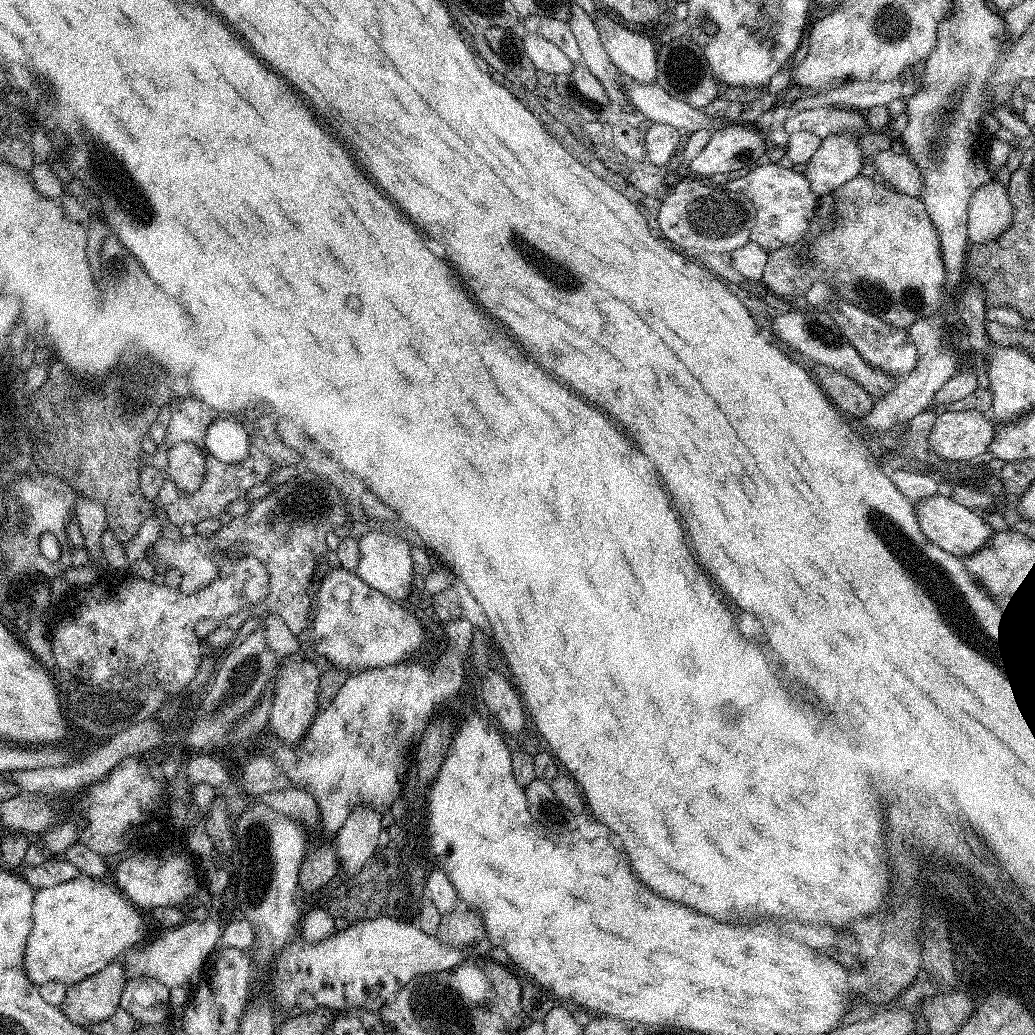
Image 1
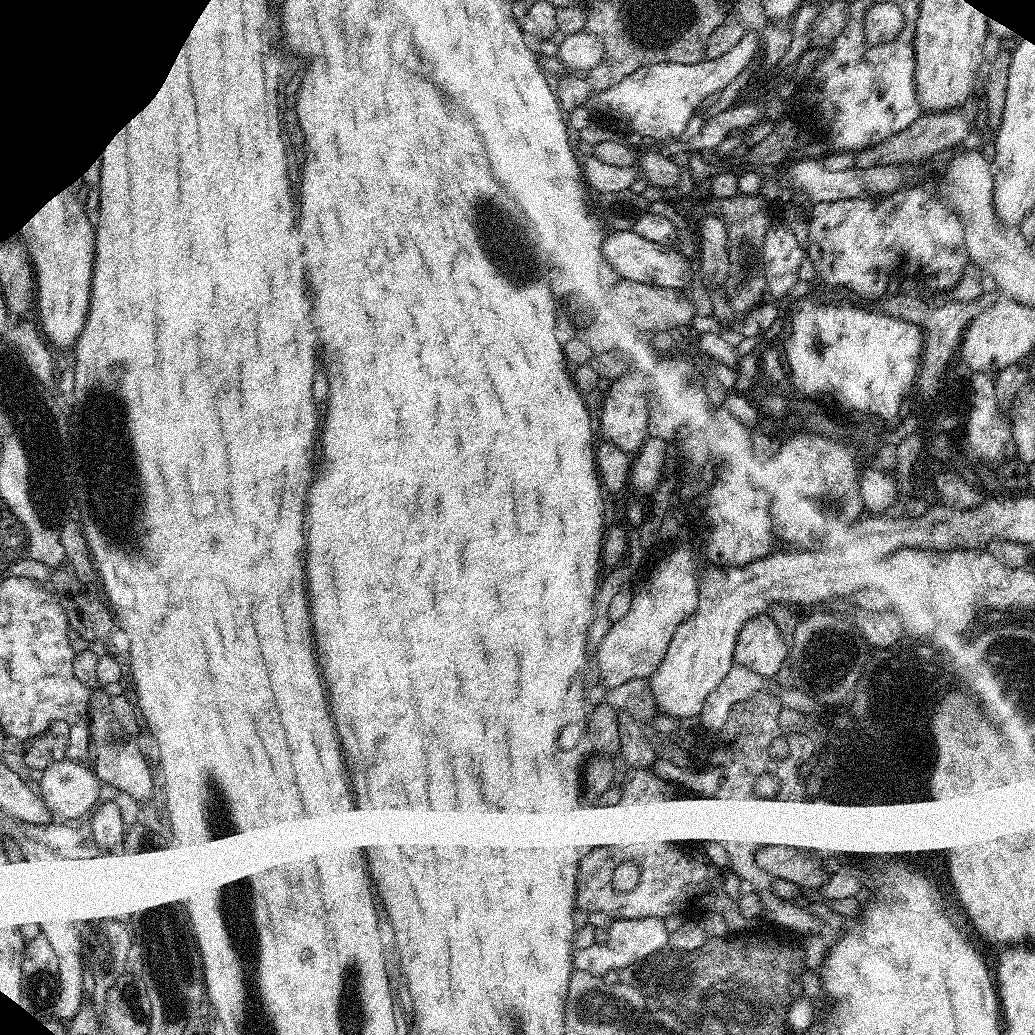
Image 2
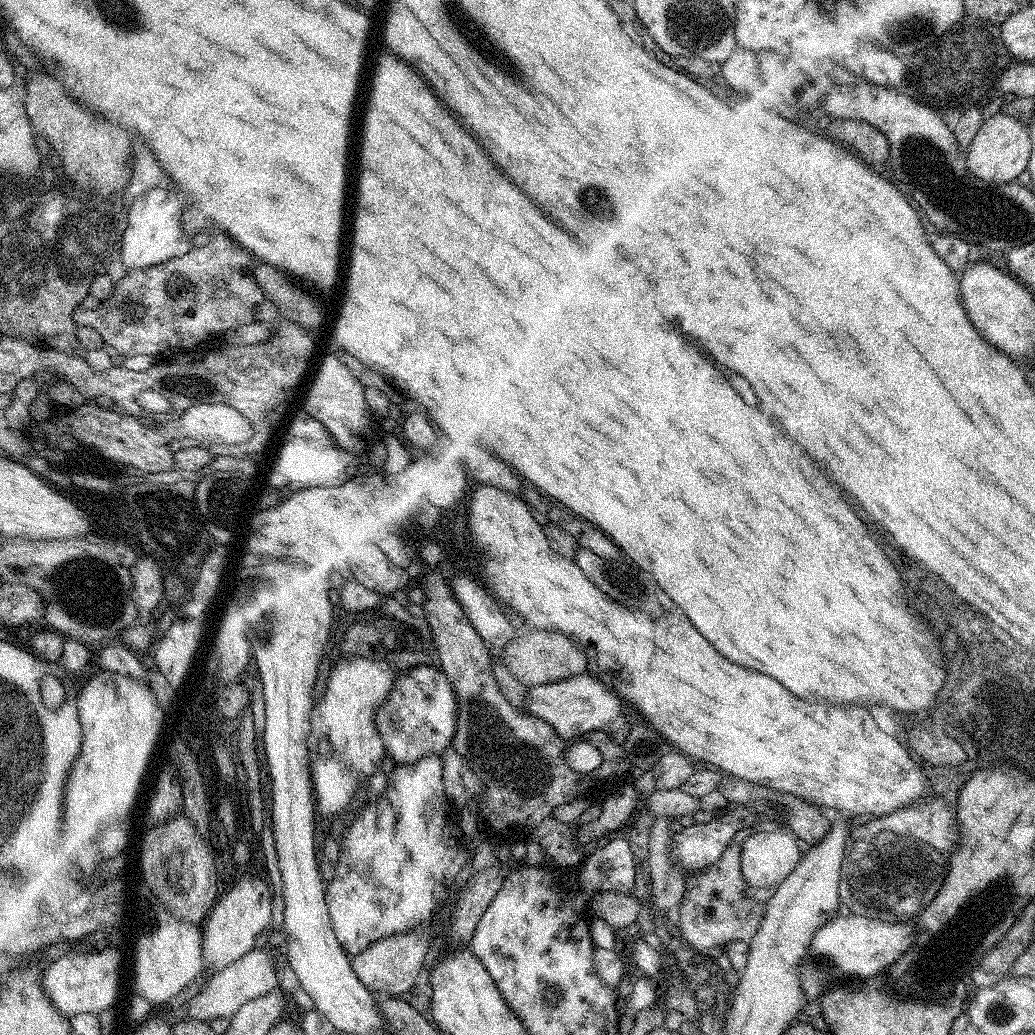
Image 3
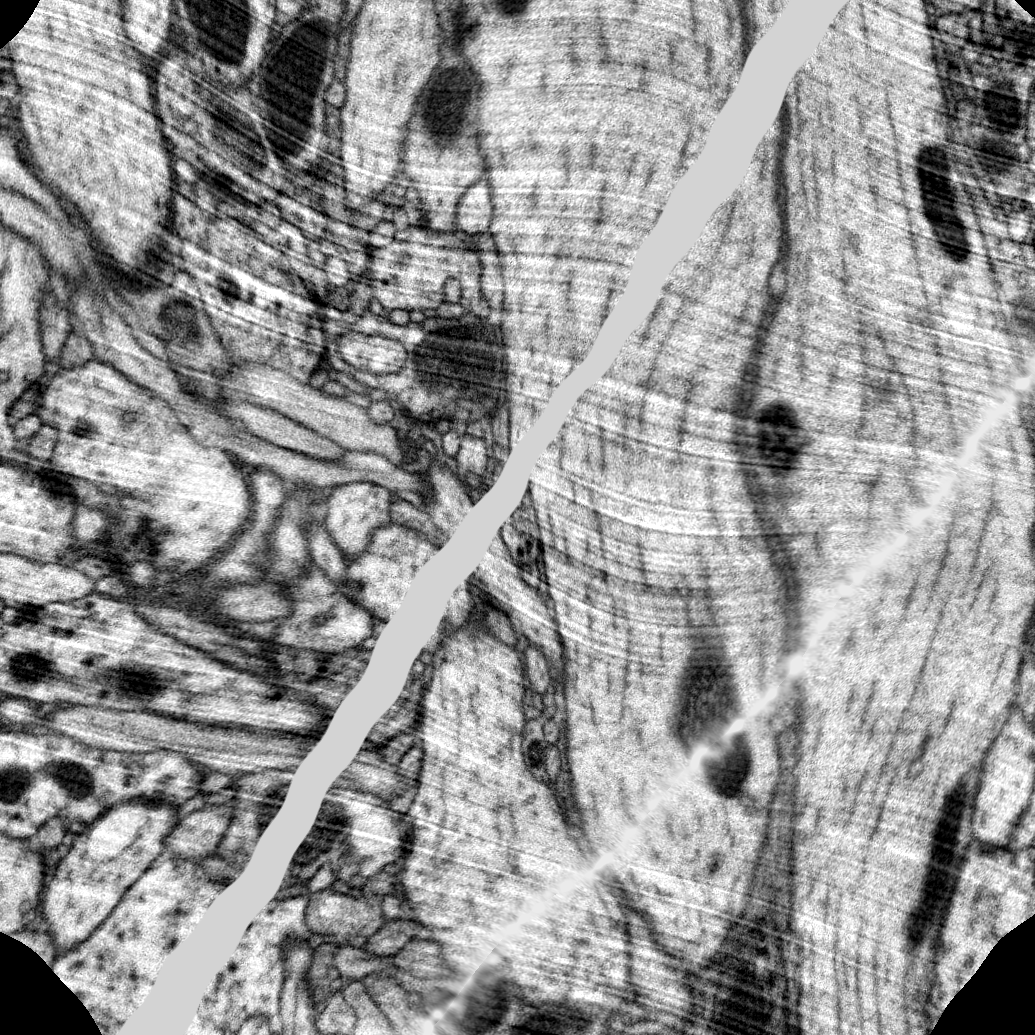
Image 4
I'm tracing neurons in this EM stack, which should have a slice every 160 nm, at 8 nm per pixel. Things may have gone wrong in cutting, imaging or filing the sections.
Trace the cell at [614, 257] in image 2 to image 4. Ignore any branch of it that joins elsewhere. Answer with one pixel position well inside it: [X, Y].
[88, 650]

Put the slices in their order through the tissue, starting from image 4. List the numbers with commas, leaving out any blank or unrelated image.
4, 1, 3, 2

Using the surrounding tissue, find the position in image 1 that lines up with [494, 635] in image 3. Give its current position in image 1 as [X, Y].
[434, 884]

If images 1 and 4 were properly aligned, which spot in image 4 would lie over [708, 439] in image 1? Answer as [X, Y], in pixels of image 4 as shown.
[904, 571]

